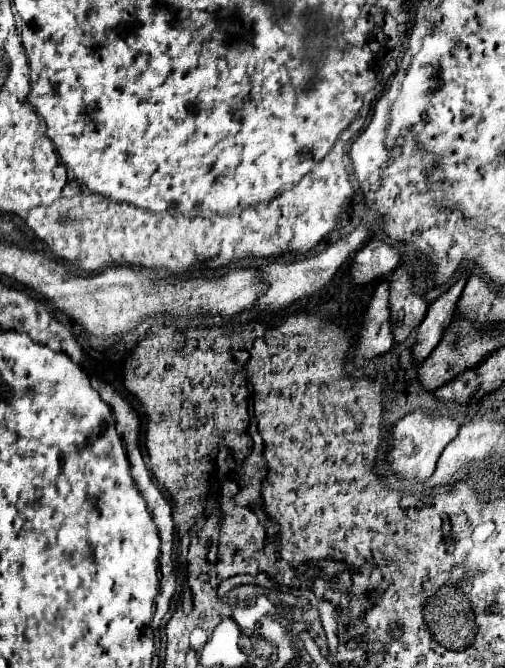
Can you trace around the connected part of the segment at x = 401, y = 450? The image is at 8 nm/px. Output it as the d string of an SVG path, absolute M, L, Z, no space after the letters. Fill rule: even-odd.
M414 411L394 425L392 443L390 443L390 449L386 455L386 463L390 465L392 473L396 473L404 479L426 481L436 469L436 461L438 461L440 453L456 437L456 433L458 433L458 421L454 421L450 415L432 417L430 413Z

